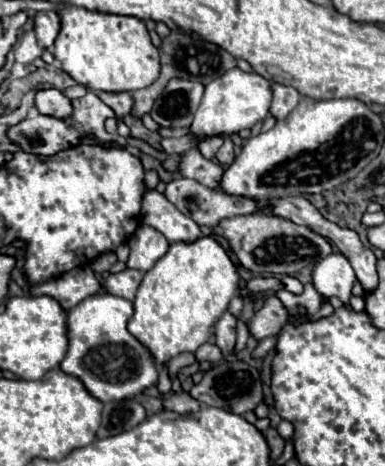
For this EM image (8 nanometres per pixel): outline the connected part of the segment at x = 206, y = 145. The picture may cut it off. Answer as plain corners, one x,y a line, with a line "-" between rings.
211,137
211,139
205,139
203,143
199,143
199,151
201,151
201,155
205,159
213,159
221,145
223,145
223,139
221,137

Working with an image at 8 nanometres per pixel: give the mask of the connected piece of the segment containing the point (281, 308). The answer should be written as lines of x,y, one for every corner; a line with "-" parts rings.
267,297
263,307
253,315
249,323
249,331
255,339
263,339
269,335
277,335
289,321
289,311
285,305
275,297

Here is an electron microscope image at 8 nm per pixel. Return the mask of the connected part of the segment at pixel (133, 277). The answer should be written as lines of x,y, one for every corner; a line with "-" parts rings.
125,269
121,273
109,273
101,279
101,287
105,289
105,293
111,295
119,295
127,301
135,299
135,293
139,289
143,281
143,271
137,269

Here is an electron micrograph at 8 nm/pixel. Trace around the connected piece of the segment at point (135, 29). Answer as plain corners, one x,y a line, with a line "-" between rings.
65,5
59,15
61,31
55,39
53,55
61,63
61,69
77,83
93,91
121,93
149,87
159,77
161,57
141,19
105,15
71,5

